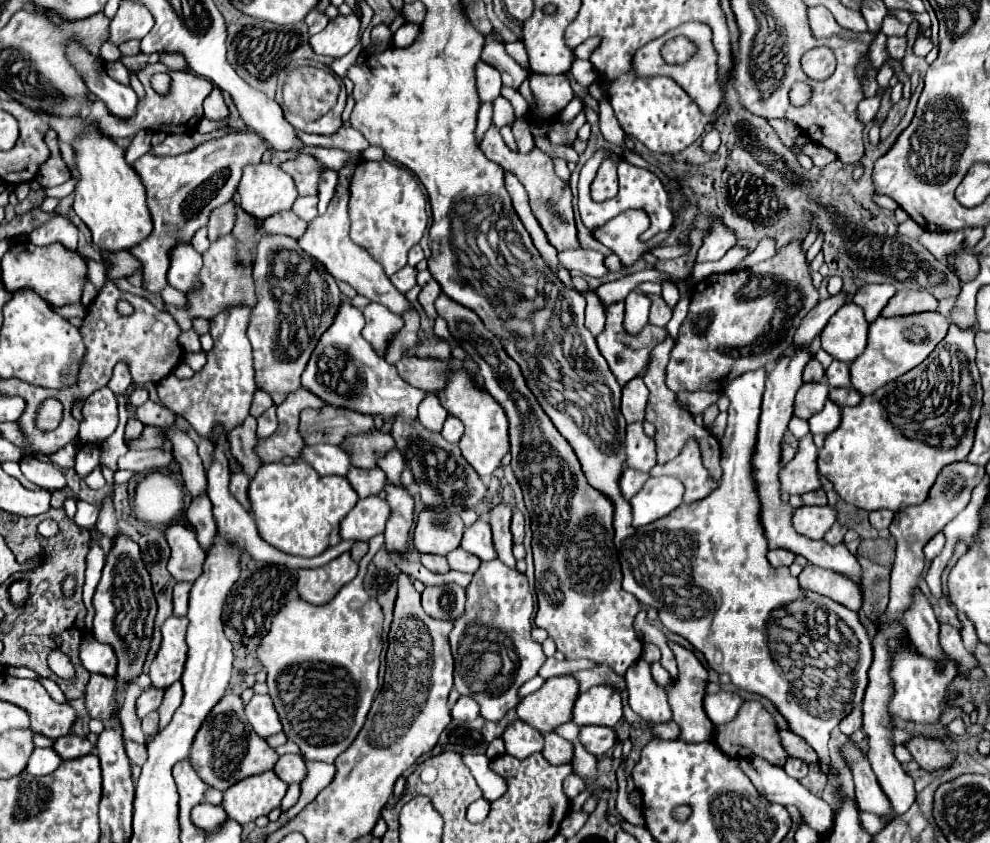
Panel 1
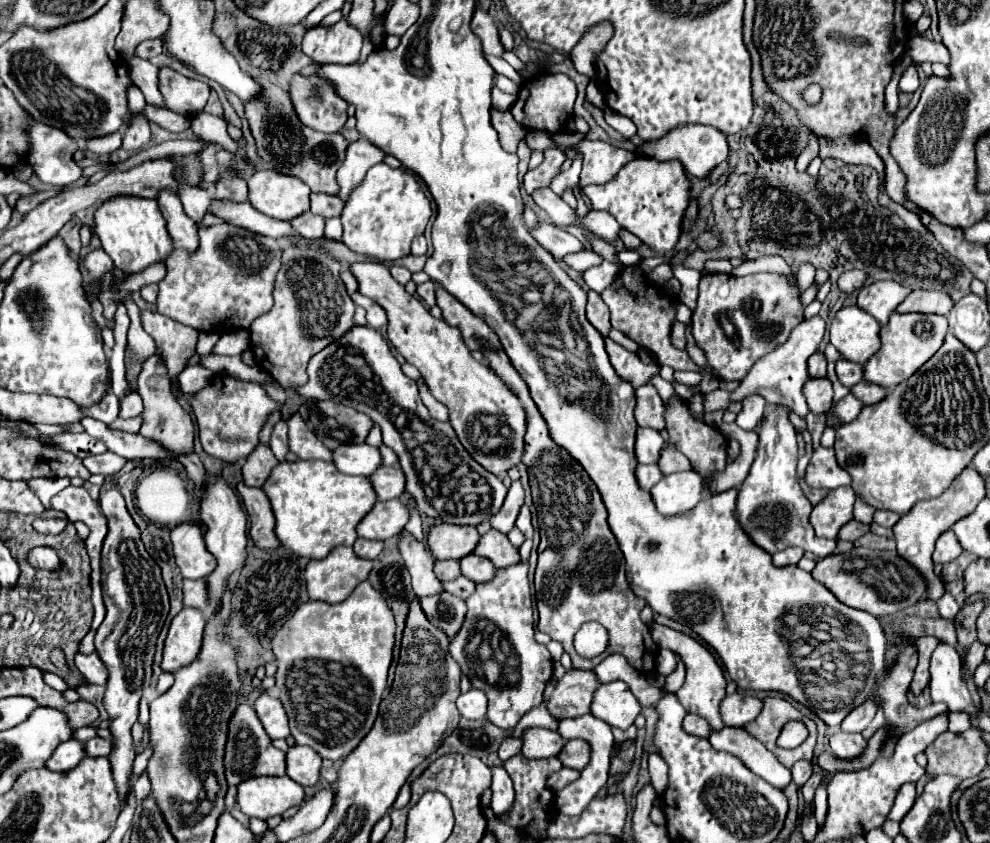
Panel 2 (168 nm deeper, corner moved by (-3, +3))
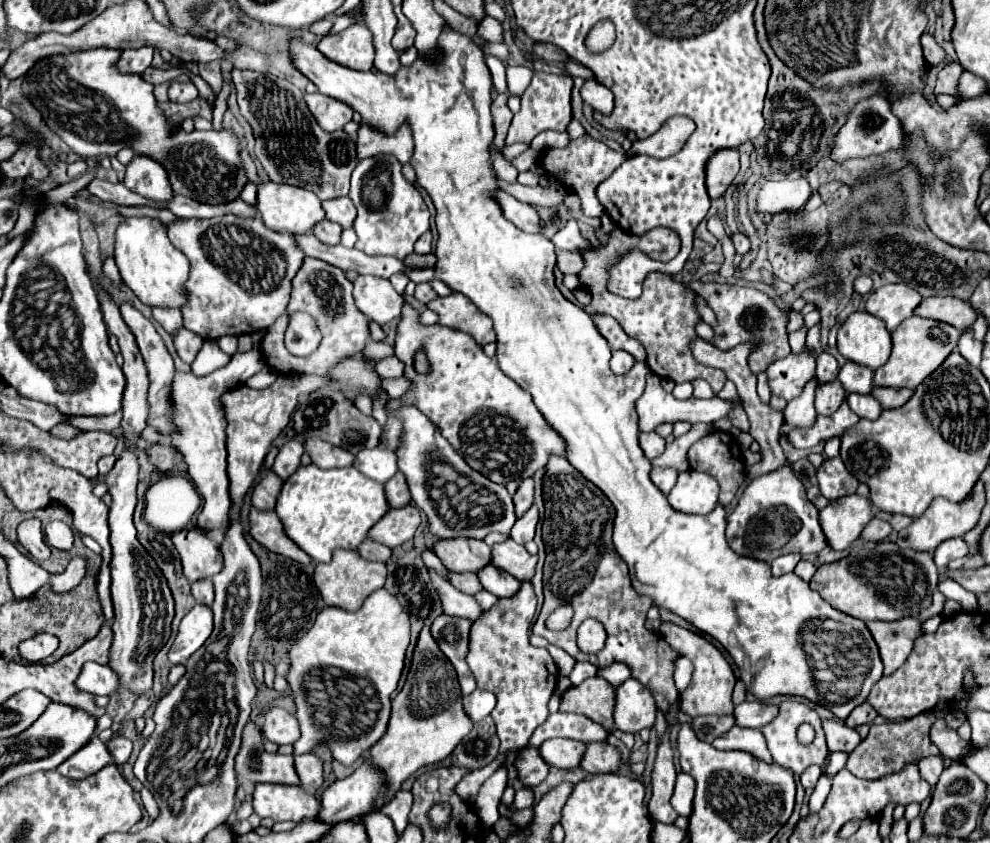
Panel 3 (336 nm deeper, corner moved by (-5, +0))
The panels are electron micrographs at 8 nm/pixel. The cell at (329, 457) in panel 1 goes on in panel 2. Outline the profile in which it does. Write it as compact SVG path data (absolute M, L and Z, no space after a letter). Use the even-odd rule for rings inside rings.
M342 444L334 450L334 464L344 474L372 476L382 464L382 454L376 446L368 444Z

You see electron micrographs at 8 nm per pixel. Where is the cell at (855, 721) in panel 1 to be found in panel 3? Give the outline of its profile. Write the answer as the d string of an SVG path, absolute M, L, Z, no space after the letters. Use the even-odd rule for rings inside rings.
M862 703L862 707L856 707L856 709L848 715L848 719L846 719L844 723L846 723L848 727L856 729L856 727L860 727L860 725L872 725L876 717L878 717L878 713L874 711L874 707L870 707L870 703Z

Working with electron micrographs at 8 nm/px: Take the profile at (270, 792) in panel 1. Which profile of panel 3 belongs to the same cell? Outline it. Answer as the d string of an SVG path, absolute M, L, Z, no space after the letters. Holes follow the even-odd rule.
M258 783L252 795L254 813L262 819L270 817L274 821L294 821L314 819L320 809L320 801L304 791L300 785L270 785Z

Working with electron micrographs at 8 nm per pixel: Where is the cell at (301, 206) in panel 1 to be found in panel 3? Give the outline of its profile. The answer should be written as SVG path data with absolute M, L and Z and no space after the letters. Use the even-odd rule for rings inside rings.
M348 197L322 201L322 209L326 211L326 219L338 223L342 229L350 229L356 219L356 209Z

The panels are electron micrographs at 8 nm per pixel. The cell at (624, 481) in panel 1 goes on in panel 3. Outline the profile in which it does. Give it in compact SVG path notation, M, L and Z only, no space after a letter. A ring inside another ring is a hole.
M652 467L652 471L650 471L650 479L656 483L656 487L664 495L674 487L676 477L678 477L678 473L674 473L672 469L664 469L664 467Z

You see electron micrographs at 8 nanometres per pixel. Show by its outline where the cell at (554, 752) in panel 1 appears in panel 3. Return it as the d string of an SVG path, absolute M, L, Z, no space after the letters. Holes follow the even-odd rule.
M590 743L582 755L580 769L588 773L614 773L620 765L620 753L610 743Z

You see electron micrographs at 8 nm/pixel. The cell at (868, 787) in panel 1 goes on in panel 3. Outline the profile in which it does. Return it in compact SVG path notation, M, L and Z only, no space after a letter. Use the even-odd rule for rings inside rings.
M822 721L824 733L826 733L826 741L828 741L828 749L830 751L846 751L850 753L862 739L860 735L846 727L846 723L842 721Z

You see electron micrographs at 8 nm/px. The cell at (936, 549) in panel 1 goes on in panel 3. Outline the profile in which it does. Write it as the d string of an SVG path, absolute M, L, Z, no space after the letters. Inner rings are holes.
M954 537L954 539L946 539L944 543L938 545L938 549L934 551L934 561L938 565L938 569L946 569L946 565L952 559L962 559L968 555L968 547L966 541L962 537Z

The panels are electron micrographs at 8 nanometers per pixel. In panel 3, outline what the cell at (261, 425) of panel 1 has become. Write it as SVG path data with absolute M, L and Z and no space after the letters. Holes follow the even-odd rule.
M290 439L282 445L282 449L278 451L276 455L276 461L272 465L274 473L280 477L280 479L286 479L290 475L290 471L296 471L298 465L300 465L300 457L304 453L304 447L298 439Z

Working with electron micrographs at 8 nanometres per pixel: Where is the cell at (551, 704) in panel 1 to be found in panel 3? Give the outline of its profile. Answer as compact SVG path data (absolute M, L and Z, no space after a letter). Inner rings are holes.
M590 677L584 683L570 687L560 699L560 711L586 715L592 721L614 731L612 721L614 709L614 687L602 677Z

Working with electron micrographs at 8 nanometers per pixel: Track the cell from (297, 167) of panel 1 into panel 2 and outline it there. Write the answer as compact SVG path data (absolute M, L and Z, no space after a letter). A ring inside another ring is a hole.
M252 76L252 78L260 84L260 94L256 94L256 100L244 102L244 114L250 122L250 130L256 138L258 156L262 160L264 160L264 156L270 156L272 164L278 172L300 178L304 184L310 186L312 192L338 194L340 186L336 180L336 172L344 162L348 140L340 132L324 134L324 132L316 132L308 126L302 126L288 90L284 90L282 86L270 82L266 78L260 78L260 76Z

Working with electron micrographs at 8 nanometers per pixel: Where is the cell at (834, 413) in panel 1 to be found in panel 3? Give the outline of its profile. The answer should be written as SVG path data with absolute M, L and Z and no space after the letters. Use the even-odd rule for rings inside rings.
M850 393L848 395L848 405L850 409L862 417L862 419L878 419L878 415L882 413L880 403L872 397L872 395L858 395L858 393Z

